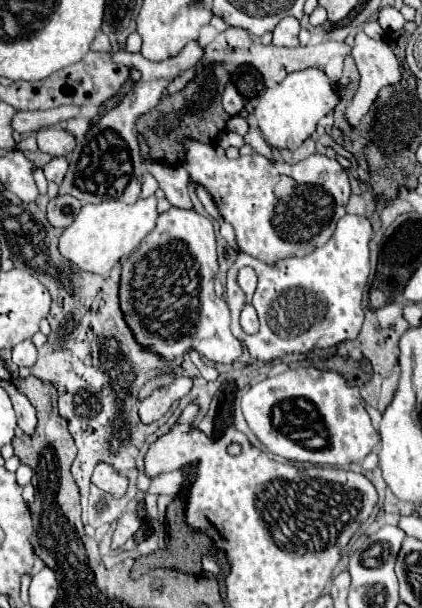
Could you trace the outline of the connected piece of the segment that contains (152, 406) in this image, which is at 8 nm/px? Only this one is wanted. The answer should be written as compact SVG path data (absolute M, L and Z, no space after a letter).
M180 376L176 378L172 384L162 386L158 390L154 390L146 400L142 400L140 404L140 418L144 424L150 424L154 420L158 420L160 416L164 416L172 402L180 400L182 396L186 396L192 388L192 378L188 376Z

